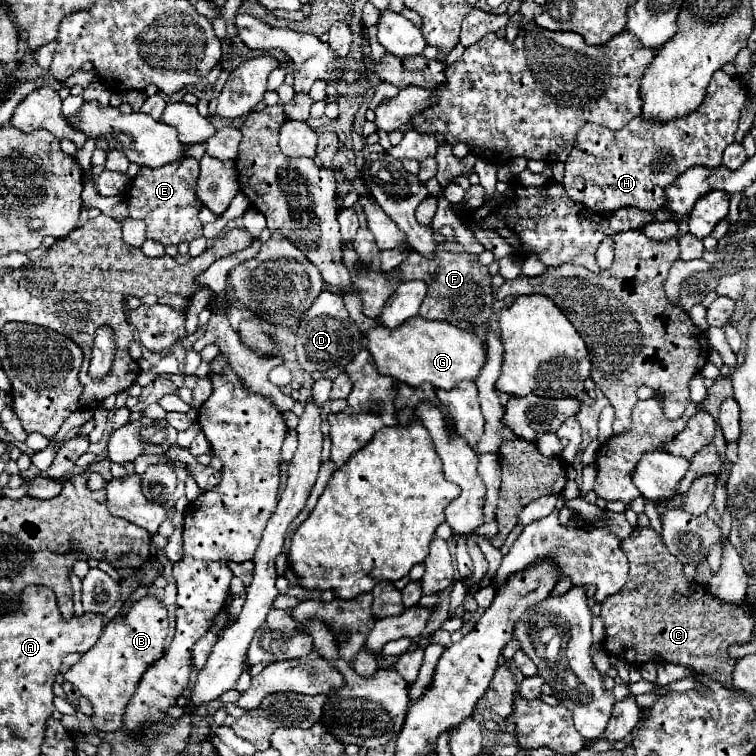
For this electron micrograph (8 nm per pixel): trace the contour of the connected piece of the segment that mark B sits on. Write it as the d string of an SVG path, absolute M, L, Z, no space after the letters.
M145 596L135 602L127 614L117 614L105 626L97 644L63 674L65 680L77 686L91 702L93 714L89 720L97 732L115 732L121 726L125 706L131 700L143 670L147 670L147 666L151 666L151 662L155 662L165 650L163 642L167 638L167 628L167 610L161 600Z

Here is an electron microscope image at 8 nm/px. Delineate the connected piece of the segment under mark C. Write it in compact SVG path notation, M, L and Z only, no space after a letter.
M639 528L635 538L625 538L623 552L631 564L627 584L603 602L599 614L605 624L607 652L633 666L649 662L651 652L657 652L671 664L687 666L695 674L705 674L731 688L735 660L729 658L727 648L735 642L747 644L753 640L755 620L747 602L743 606L715 602L705 586L689 582L683 576L683 564L669 554L653 528Z

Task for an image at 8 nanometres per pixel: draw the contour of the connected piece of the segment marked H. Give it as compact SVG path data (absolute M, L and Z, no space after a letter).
M715 72L703 106L687 118L667 124L649 124L633 118L621 130L609 130L601 124L585 124L565 160L563 186L575 202L597 214L611 214L625 206L639 210L657 210L667 204L665 188L673 184L691 166L719 166L725 146L735 138L739 116L747 100L747 90L739 78Z

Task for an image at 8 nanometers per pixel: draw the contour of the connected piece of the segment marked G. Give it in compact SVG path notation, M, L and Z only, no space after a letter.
M421 316L403 322L395 330L387 330L385 326L369 330L367 348L381 374L387 374L409 386L429 382L431 386L443 390L453 390L463 380L475 382L487 358L485 344L477 334L461 330L449 322L425 320Z

